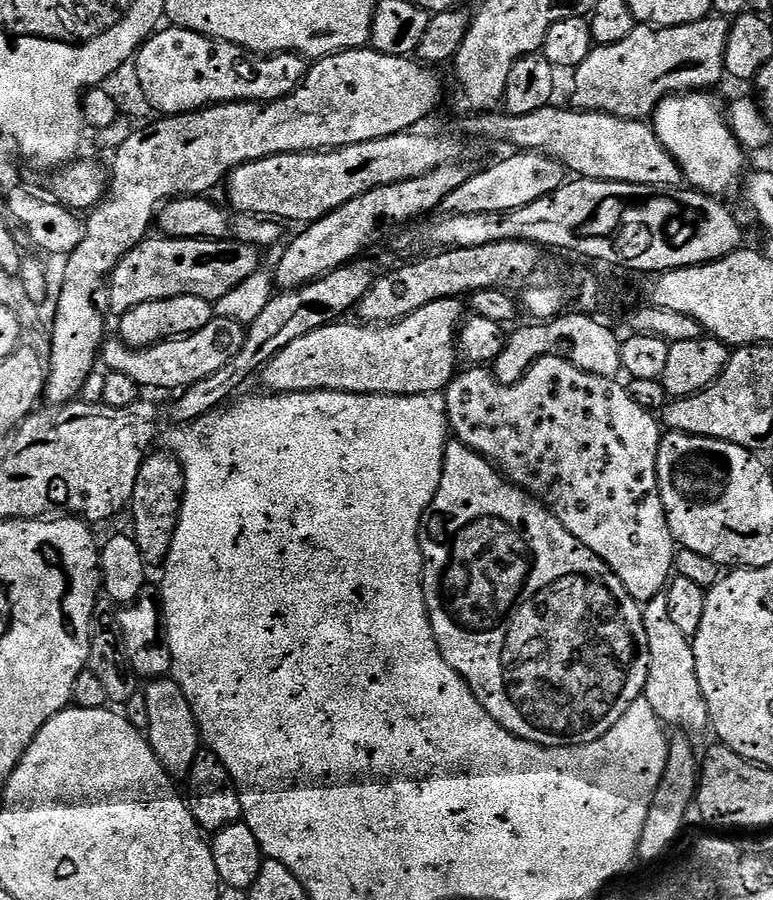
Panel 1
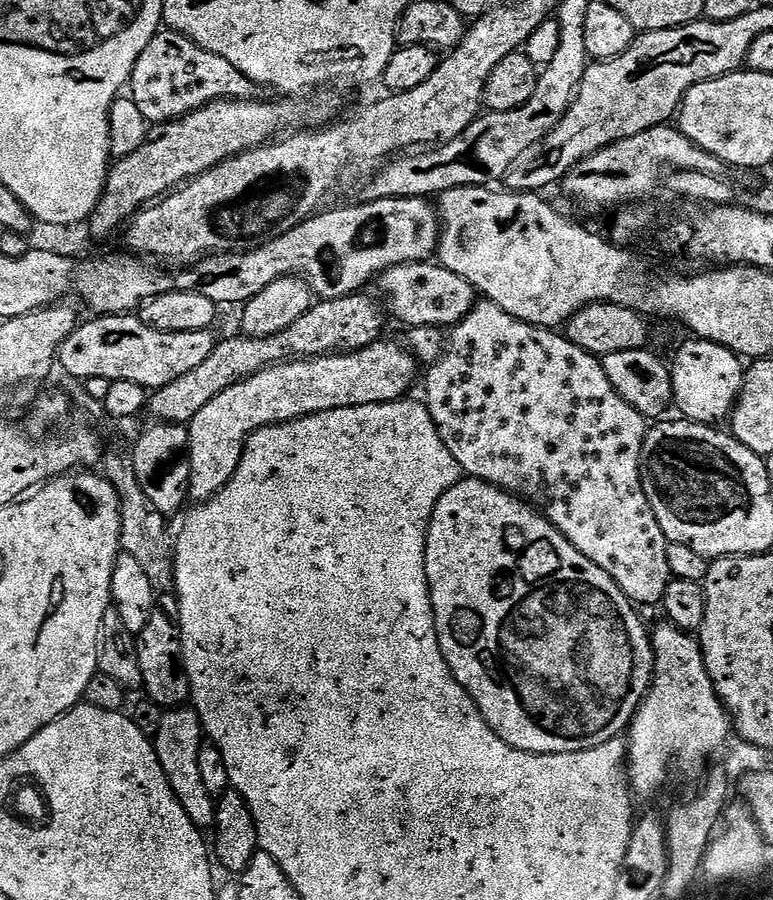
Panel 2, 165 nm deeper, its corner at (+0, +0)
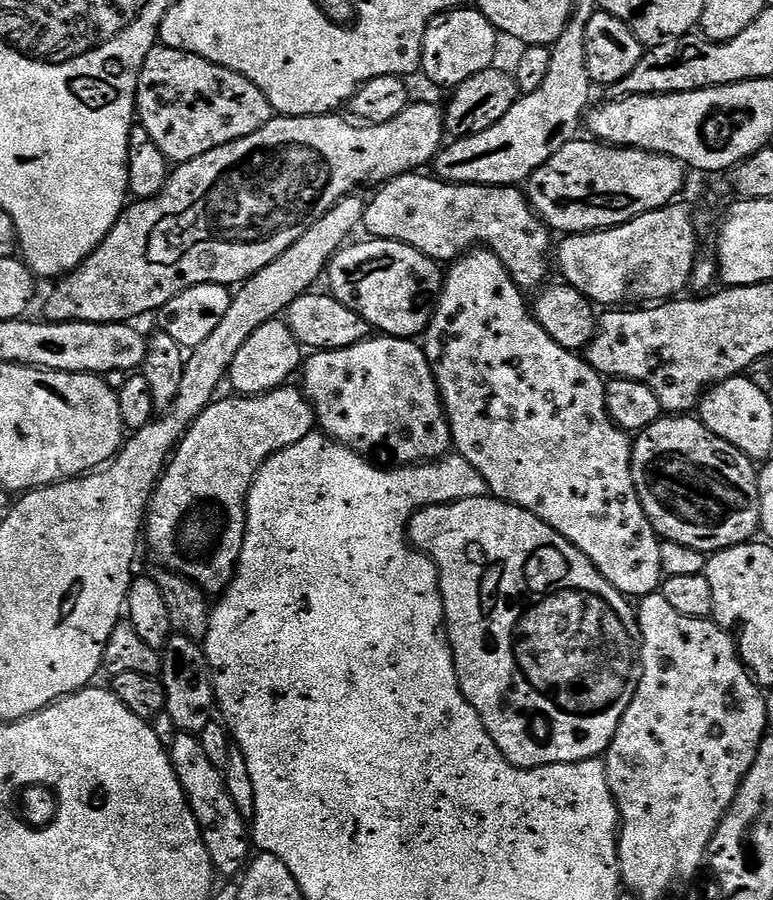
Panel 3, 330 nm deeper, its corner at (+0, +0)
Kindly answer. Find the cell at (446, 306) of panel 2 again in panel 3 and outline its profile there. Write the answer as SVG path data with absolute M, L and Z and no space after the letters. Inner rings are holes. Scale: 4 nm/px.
M368 238L365 241L365 244L349 243L328 261L327 291L342 306L357 312L366 321L369 329L377 333L397 336L400 340L423 337L428 331L428 325L432 323L432 313L436 311L440 293L444 287L446 276L441 265L431 260L426 254L414 250L414 246L406 246L397 240Z

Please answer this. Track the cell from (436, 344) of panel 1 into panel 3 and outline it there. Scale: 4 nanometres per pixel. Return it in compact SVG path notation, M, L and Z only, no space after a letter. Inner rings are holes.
M281 386L275 388L272 392L261 392L258 396L240 396L232 398L236 400L221 400L208 405L203 413L196 419L191 428L183 433L182 439L175 449L174 455L171 457L170 463L165 467L151 497L146 513L146 544L148 540L148 548L152 551L152 556L161 564L161 569L167 570L169 573L176 573L193 584L199 585L201 589L208 588L223 589L225 585L231 581L236 567L236 561L240 558L241 541L238 539L244 534L244 517L246 515L246 501L248 498L248 488L252 484L252 477L259 470L260 465L264 463L268 457L280 452L284 448L294 446L302 438L306 438L314 428L314 413L312 405L309 404L307 396L299 387Z

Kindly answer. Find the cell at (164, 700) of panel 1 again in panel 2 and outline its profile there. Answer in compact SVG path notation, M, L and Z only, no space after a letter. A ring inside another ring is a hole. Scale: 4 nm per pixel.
M175 711L163 713L161 726L154 737L158 762L162 762L162 770L178 798L182 802L182 810L190 814L190 822L201 830L208 830L216 823L216 800L202 783L202 770L198 766L198 750L206 742L204 727L200 724L200 716L196 711L189 711L189 716L176 716Z

